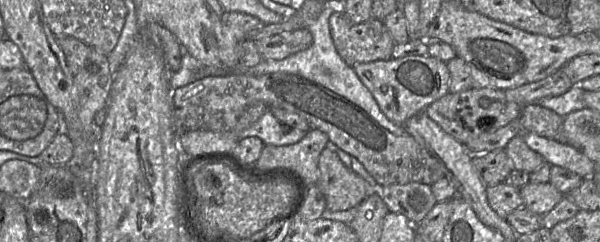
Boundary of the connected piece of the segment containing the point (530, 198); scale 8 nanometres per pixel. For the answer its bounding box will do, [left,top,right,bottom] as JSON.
[520,181,563,217]

